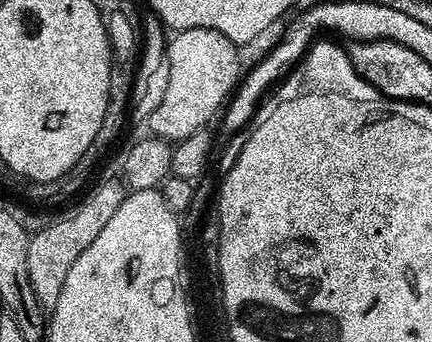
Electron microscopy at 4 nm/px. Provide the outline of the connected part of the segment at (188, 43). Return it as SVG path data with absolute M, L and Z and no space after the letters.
M184 29L173 36L166 49L166 86L158 106L150 113L149 132L177 143L198 129L206 129L209 121L219 116L239 84L243 69L238 62L239 46L220 35L220 31Z

